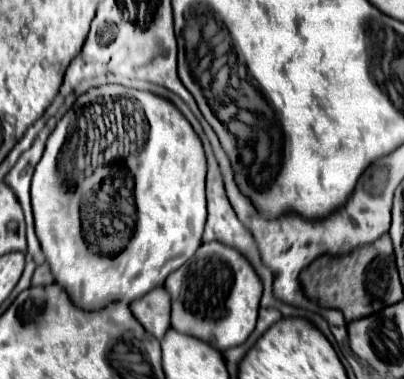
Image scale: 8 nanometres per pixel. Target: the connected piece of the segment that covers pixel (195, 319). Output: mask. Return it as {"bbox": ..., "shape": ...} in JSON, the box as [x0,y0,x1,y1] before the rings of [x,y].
{"bbox":[163,243,263,353],"shape":[[[203,243],[185,265],[181,265],[165,279],[163,287],[171,295],[171,329],[201,339],[221,353],[245,343],[255,329],[263,287],[249,261],[243,261],[241,255],[237,255],[237,251],[233,251],[231,247],[225,247],[221,243]]]}

